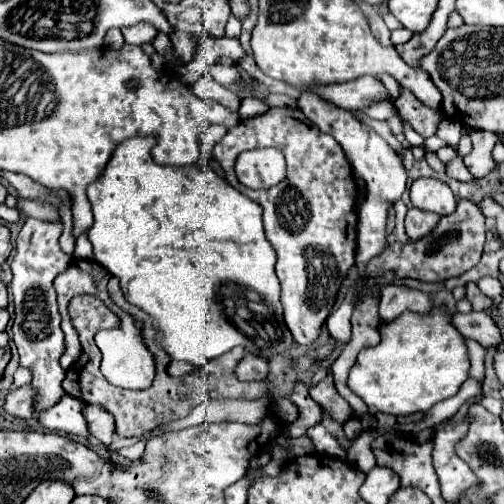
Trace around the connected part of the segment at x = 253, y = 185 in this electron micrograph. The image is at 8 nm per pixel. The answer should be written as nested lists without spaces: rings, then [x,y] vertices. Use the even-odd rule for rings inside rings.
[[[256,149],[236,159],[236,175],[250,189],[270,189],[286,179],[286,161],[280,149]]]

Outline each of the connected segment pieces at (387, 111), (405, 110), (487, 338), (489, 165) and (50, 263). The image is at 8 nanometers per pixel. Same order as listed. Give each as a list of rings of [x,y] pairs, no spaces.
[[[382,101],[382,103],[374,103],[374,105],[368,105],[366,109],[362,109],[362,113],[366,113],[368,117],[372,119],[380,119],[380,121],[386,121],[388,117],[396,115],[396,109],[392,105],[392,101]]]
[[[402,89],[400,99],[394,101],[398,113],[402,115],[402,119],[406,119],[416,133],[420,133],[422,137],[430,137],[436,133],[438,129],[438,111],[430,109],[426,105],[422,105],[410,91]]]
[[[470,311],[470,313],[454,313],[452,315],[452,325],[466,337],[480,341],[480,345],[484,345],[486,349],[494,347],[496,341],[500,341],[500,331],[496,329],[492,317],[488,313],[478,313],[478,311]]]
[[[470,129],[470,137],[474,149],[464,157],[464,163],[474,177],[484,177],[496,167],[492,161],[492,147],[496,145],[498,137],[494,133],[480,133],[474,129]]]
[[[26,219],[22,231],[16,239],[16,255],[12,259],[12,293],[14,293],[14,343],[18,347],[20,365],[32,371],[32,389],[36,395],[34,401],[34,417],[42,411],[54,407],[66,391],[62,389],[64,369],[60,367],[58,359],[64,353],[64,333],[60,329],[60,315],[56,307],[56,291],[52,281],[56,275],[64,273],[70,265],[70,255],[62,253],[58,239],[62,235],[62,225],[58,223],[44,223],[36,219]]]

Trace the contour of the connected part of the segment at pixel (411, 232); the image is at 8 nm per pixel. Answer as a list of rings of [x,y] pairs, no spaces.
[[[410,207],[406,213],[406,235],[408,235],[408,239],[416,241],[416,239],[428,235],[430,229],[436,227],[438,219],[440,217],[436,213],[428,213],[428,211]]]

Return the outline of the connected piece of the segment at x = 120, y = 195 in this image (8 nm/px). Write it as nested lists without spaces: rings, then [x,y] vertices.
[[[132,137],[126,139],[116,147],[112,153],[108,165],[104,167],[104,173],[88,185],[88,199],[92,203],[92,213],[94,213],[94,225],[88,231],[88,241],[94,247],[94,259],[106,267],[114,277],[120,279],[120,287],[124,293],[124,299],[140,309],[144,309],[148,315],[154,319],[154,327],[158,331],[156,337],[160,337],[160,345],[170,353],[172,359],[180,359],[186,363],[192,363],[196,367],[206,365],[210,359],[216,359],[230,351],[234,345],[244,345],[248,353],[256,353],[260,357],[272,357],[278,353],[284,353],[286,347],[292,343],[292,335],[288,333],[288,327],[284,325],[282,319],[282,305],[280,305],[280,283],[274,273],[276,265],[276,251],[264,237],[264,227],[262,227],[262,207],[244,197],[238,189],[234,189],[222,175],[218,175],[212,167],[208,165],[186,165],[186,167],[172,167],[172,165],[158,165],[152,159],[150,149],[156,145],[156,137]]]

